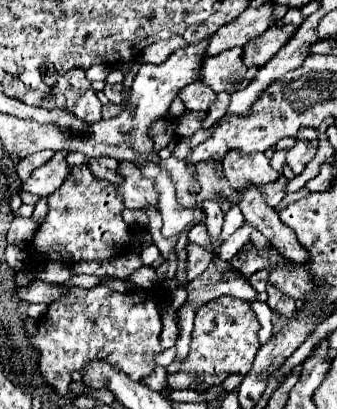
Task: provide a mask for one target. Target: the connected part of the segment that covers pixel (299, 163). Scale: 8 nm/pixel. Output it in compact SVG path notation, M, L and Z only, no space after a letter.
M298 140L296 146L288 150L286 164L292 168L294 174L300 174L306 168L306 164L316 156L316 150L318 150L318 140L310 140L310 142Z

